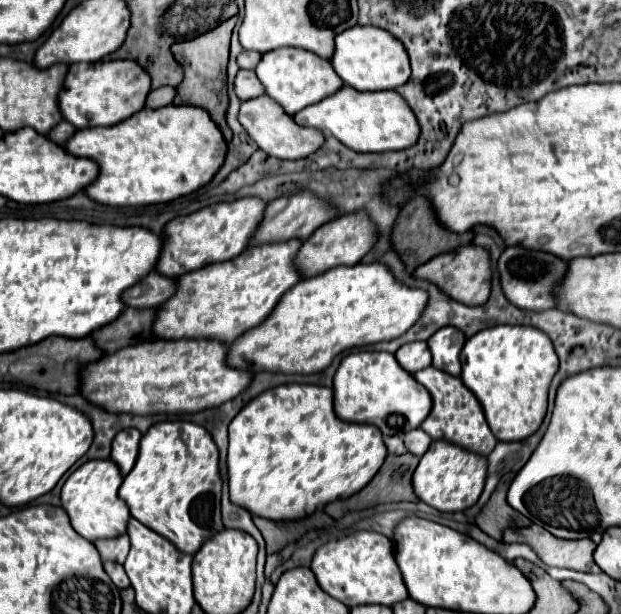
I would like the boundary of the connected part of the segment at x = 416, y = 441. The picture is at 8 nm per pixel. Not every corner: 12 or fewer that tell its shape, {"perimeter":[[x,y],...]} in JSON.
{"perimeter":[[423,429],[405,433],[409,453],[421,457],[431,445]]}

